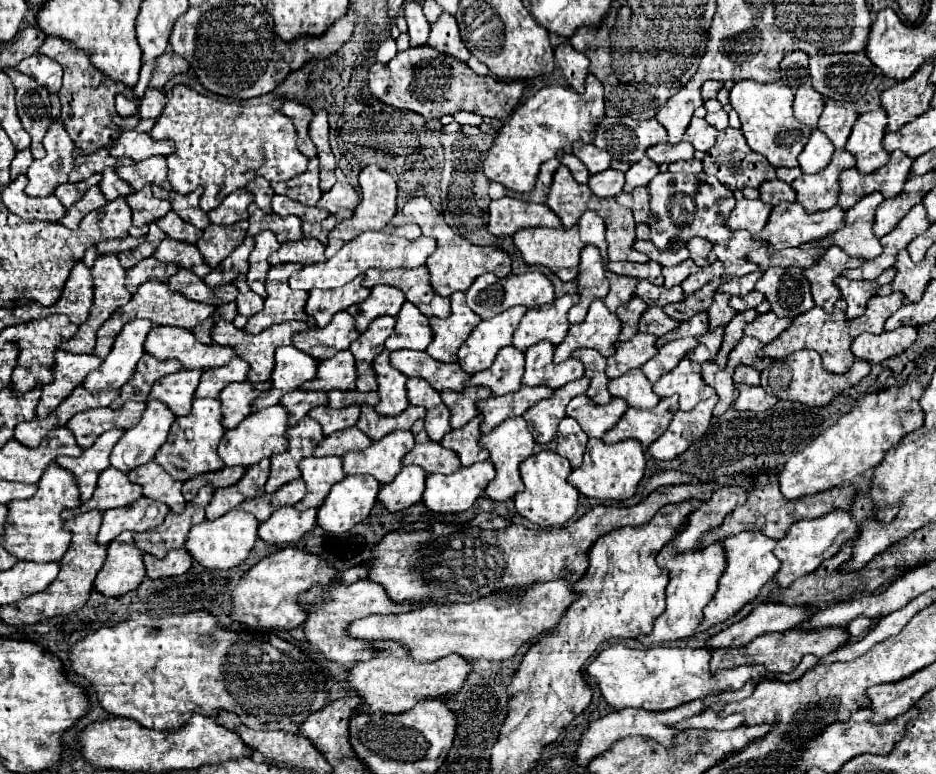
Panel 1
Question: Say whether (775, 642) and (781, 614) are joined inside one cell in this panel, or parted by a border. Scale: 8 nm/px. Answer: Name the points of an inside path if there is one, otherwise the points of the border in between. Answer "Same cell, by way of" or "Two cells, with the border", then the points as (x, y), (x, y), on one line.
Two cells, with the border (711, 650), (743, 647), (749, 645), (756, 637), (761, 637), (766, 633), (784, 632), (802, 626)

